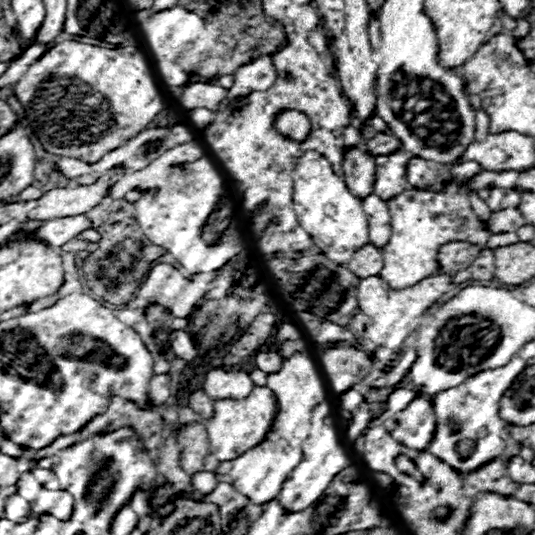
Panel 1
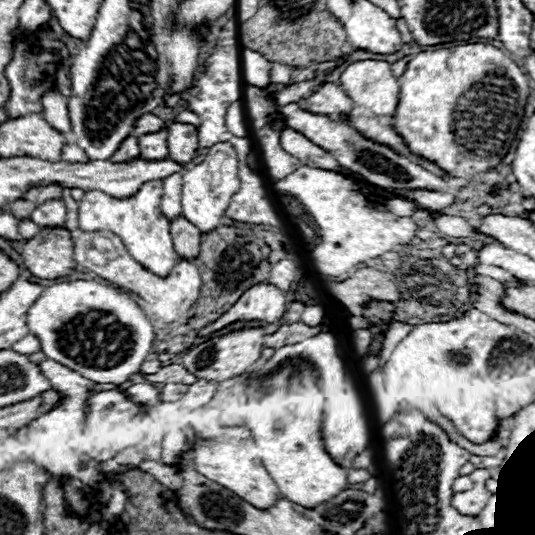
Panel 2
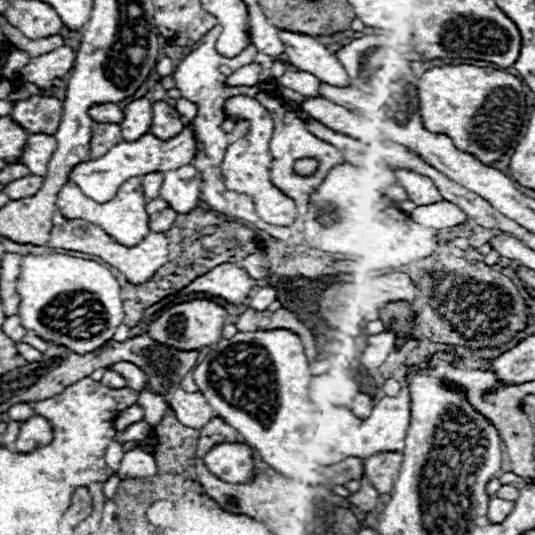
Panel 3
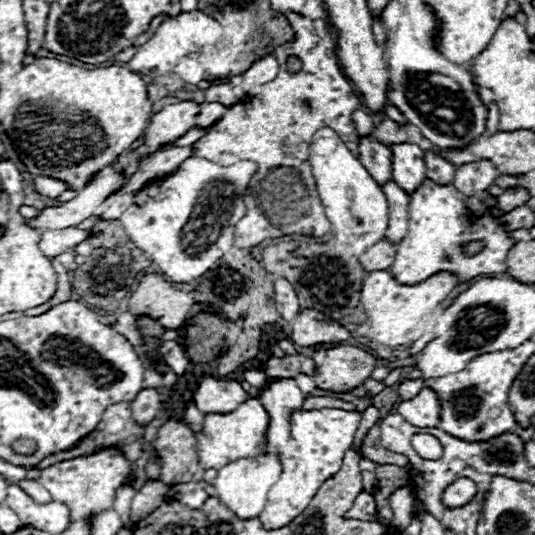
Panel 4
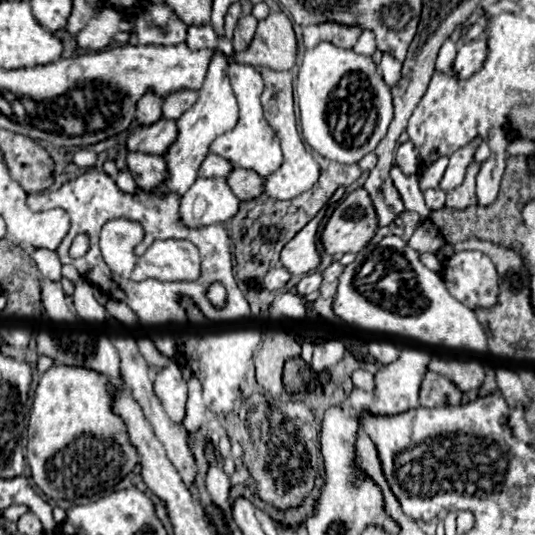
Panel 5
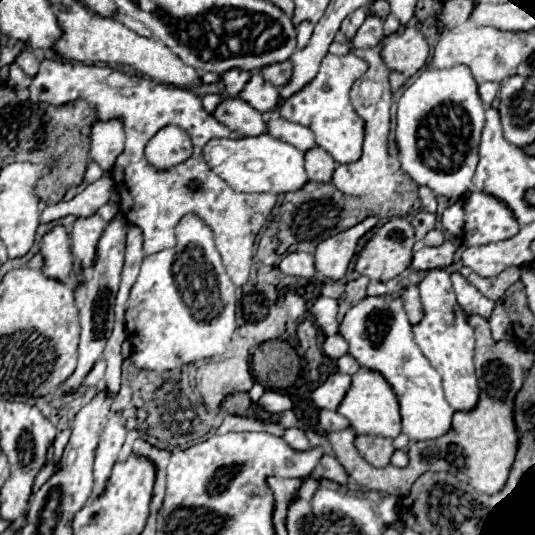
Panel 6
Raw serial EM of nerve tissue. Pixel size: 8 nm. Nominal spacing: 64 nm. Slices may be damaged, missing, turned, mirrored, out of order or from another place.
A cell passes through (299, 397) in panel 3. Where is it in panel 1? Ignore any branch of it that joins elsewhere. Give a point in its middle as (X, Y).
(301, 384)

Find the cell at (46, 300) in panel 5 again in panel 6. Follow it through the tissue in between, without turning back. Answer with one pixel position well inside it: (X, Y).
(86, 232)

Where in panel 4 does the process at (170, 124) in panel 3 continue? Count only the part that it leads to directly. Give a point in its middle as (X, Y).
(376, 156)

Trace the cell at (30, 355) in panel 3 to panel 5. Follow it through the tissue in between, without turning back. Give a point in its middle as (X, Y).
(392, 69)

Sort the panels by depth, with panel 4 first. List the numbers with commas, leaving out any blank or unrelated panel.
4, 1, 6, 2, 5, 3

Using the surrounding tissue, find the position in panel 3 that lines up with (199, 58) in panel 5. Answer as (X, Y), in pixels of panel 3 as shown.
(62, 149)

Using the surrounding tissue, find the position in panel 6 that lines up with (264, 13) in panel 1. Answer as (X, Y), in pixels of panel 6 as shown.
(61, 107)

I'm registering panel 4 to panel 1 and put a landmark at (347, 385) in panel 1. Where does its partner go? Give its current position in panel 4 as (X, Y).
(353, 379)

